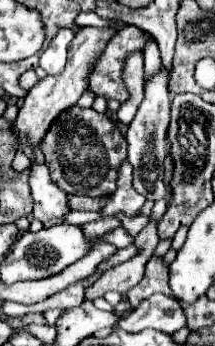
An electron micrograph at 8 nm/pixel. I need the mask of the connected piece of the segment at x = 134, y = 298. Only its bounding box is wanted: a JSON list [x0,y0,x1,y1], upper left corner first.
[127,259,171,305]

